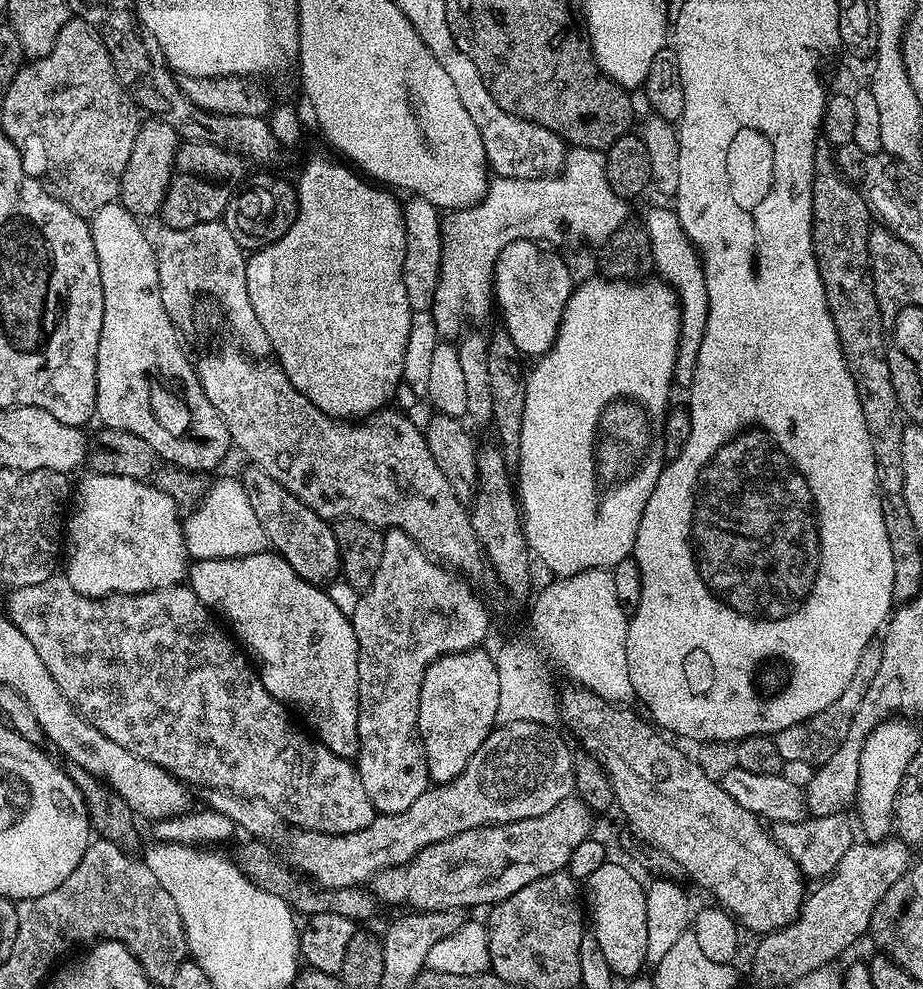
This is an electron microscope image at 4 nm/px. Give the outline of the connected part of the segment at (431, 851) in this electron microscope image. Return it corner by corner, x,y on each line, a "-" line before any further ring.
567,796
554,810
538,814
538,818
515,820
509,824
482,824
479,828
470,828
465,832
454,834
442,842
426,846
410,862
399,864
396,868
384,868
370,881
370,891
381,905
409,904
409,909
417,912
450,911
452,909
468,910
475,904
495,906
500,901
518,894
522,886
530,886
546,874
567,869
570,854
578,847
578,842
593,835
592,819
594,813
579,796

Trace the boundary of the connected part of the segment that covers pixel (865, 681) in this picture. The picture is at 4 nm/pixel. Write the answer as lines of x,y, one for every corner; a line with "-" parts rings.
875,639
869,642
866,650
862,650
862,658
858,658
858,670
854,670
854,678
850,678
850,686
846,686
846,690
842,690
842,694
838,694
838,698
834,702
830,702
830,706
826,706
826,710
814,714
809,720
803,720
794,726
786,726
786,730
775,733
774,739
778,746
778,754
782,754
784,760
806,762
813,766
822,765
830,758
834,758
834,750
838,750
838,746
842,746
846,734
850,734
850,722
854,722
854,714
858,714
858,706
862,702
866,690
870,686
870,682
874,682
874,674
878,674
878,666
882,666
882,643
879,639

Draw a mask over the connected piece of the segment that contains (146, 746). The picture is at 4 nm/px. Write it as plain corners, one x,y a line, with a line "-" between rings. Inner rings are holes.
55,574
38,585
13,587
9,592
11,593
8,596
8,609
6,609
8,619
14,626
18,626
18,630
22,630
22,634
26,634
26,638
30,638
34,650
38,650
38,658
46,662
50,678
58,682
58,690
62,690
64,697
90,723
98,726
98,730
102,730
102,734
106,734
110,742
118,742
118,746
130,750
130,754
138,754
138,758
164,769
185,785
201,784
201,789
204,790
220,788
223,792
233,792
239,796
266,802
281,821
289,820
292,823
291,827
296,830
329,832
345,836
354,830
362,830
362,826
370,826
370,822
376,819
378,815
376,807
370,802
370,798
366,798
366,786
362,786
362,778
355,763
351,759
334,754
325,744
309,735
299,723
296,725
292,721
293,713
281,700
274,698
270,690
266,690
266,686
260,680
259,671
246,655
245,649
223,627
220,629
216,625
217,617
200,601
198,594
194,594
192,588
179,583
153,592
134,594
118,592
114,596
83,596
78,594
78,590
74,590
74,586
70,586
67,575

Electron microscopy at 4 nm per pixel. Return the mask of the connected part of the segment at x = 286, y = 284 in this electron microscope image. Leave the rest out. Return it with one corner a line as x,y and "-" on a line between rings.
339,159
336,160
312,160
301,170
300,180
295,181
296,197
300,203
298,214
290,230
286,230
282,238
278,238
272,244
257,247
247,257
246,290
250,290
250,303
254,306
254,314
258,314
258,322
262,322
262,326
266,329
266,338
270,338
278,367
286,374
289,382
327,416
367,418
387,405
384,403
395,394
396,387
401,387
404,378
406,338
410,338
410,322
413,313
410,298
406,298
406,282
404,281
404,259
406,258
404,209
401,201
399,199
396,201
387,187
369,182
359,171
353,170

